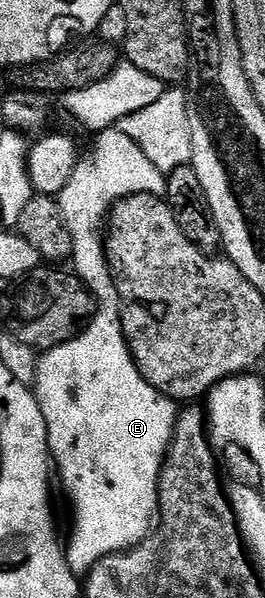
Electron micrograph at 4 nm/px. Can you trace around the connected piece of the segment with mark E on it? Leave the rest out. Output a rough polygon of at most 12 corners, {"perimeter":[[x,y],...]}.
{"perimeter":[[118,289],[34,384],[88,573],[148,538],[177,404]]}

